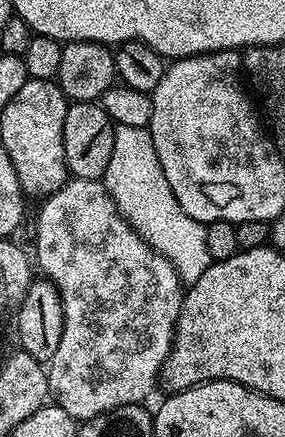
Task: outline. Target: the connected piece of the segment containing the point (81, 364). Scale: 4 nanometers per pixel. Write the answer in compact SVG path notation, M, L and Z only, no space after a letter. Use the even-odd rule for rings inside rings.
M68 177L67 183L57 192L50 194L48 198L42 199L40 206L43 207L40 208L39 219L35 222L35 252L33 250L33 258L37 263L38 273L55 287L63 305L61 344L57 344L57 352L53 352L50 363L46 367L49 394L54 405L61 407L65 412L69 412L69 416L73 419L86 420L101 416L113 408L138 406L146 403L148 401L146 398L154 392L155 385L157 387L160 385L163 366L167 362L171 345L175 342L179 317L181 316L181 304L185 293L184 283L179 281L179 274L173 268L171 261L159 251L154 250L127 223L126 218L117 208L117 204L111 198L111 194L102 181Z

